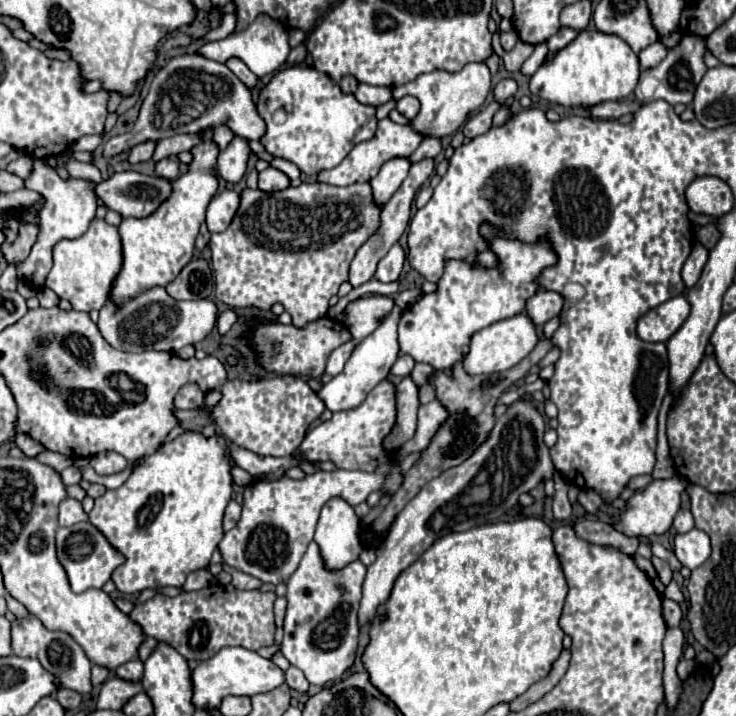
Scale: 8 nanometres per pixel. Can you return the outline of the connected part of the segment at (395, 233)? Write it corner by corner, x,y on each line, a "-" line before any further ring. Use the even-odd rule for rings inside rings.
428,158
428,160
420,160
420,162
416,162
416,164
410,166
410,172
408,172
406,180
402,182
400,190
398,190
398,192
386,202
386,206
382,208
378,230
358,248
358,252
356,252
356,256
354,256
352,264
350,264
350,284
352,284
352,286
360,286
360,284
368,282
368,280
374,276
374,268
376,268
378,260
380,260
382,256
386,256
386,252
388,252
388,250
398,242
398,238
404,234
404,230
406,230
406,226
408,226
408,222
410,222
410,206
412,206
412,202
414,202
414,196
416,196
416,192
422,188
422,184
430,178
432,172
434,172
434,160
430,160
430,158

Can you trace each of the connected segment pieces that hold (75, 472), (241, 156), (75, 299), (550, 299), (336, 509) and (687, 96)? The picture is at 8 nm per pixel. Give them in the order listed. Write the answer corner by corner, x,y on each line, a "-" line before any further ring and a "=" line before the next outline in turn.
70,466
70,468
66,468
66,470
60,472
60,478
62,478
62,482
64,482
66,486
70,486
70,484
78,484
78,482
82,480
82,470
=
234,136
232,142
218,156
218,166
216,166
218,174
230,184
240,182
240,178
246,172
250,154
252,154
252,150
248,146
248,140
242,136
=
94,218
88,232
78,240
62,240
54,246
54,266
46,278
46,286
60,298
70,300
74,310
100,310
110,302
112,284
122,268
122,244
116,226
=
538,290
534,296
526,300
526,314
534,322
534,326
544,326
550,318
558,316
562,310
564,298
558,292
550,290
=
342,498
328,500
318,518
314,542
320,548
320,558
326,570
342,570
358,560
362,540
354,508
=
684,36
680,46
676,48
670,48
668,50
668,56
656,66
656,68
650,68
650,70
642,70
640,74
640,82
636,86
636,100
642,102
642,104
648,104
648,102
654,102
654,100
666,100
670,102
672,106
674,104
690,104
692,98
694,98
694,92
696,92
696,86
700,84
702,76
706,74
706,64
704,64
704,38
700,36

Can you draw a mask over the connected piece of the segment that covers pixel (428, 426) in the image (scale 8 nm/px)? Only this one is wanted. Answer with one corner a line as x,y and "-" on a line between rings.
435,399
427,404
421,404
417,416
414,438
402,446
400,460
404,460
410,452
418,452
430,444
439,427
448,420
448,410
444,404

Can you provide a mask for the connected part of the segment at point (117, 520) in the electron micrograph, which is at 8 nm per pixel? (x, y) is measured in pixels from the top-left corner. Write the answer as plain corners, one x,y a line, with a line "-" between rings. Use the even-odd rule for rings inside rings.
186,432
172,442
166,442
164,448
136,466
120,488
106,490
104,496
96,498
88,518
124,556
124,564
112,572
112,580
120,592
138,594
146,588
184,586
190,572
210,564
210,556
224,536
222,516
232,498
230,466
232,464
226,460
226,442
222,434
206,438
202,432

